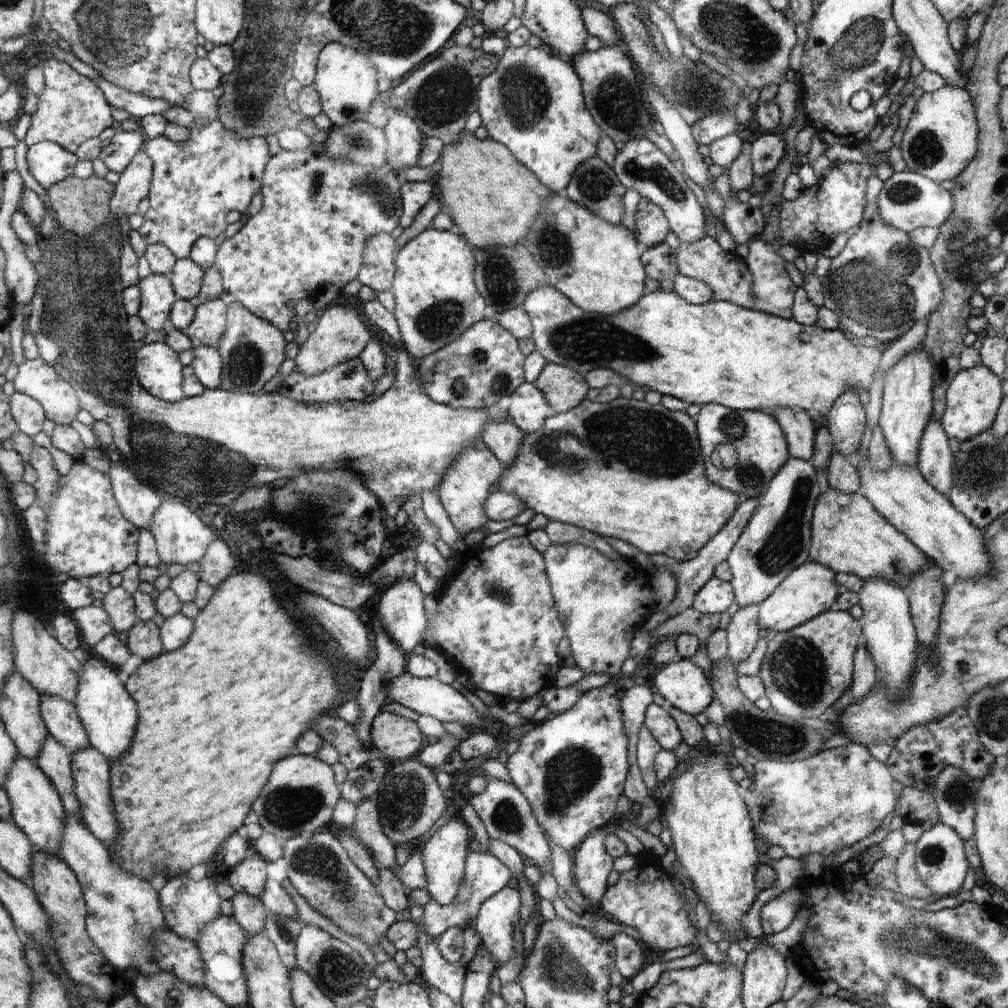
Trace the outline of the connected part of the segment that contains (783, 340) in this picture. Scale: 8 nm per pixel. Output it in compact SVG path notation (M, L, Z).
M546 282L526 295L523 309L533 326L531 337L535 350L548 363L574 368L585 375L595 368L609 368L644 390L679 398L690 404L716 403L726 408L774 413L776 407L804 409L818 419L825 419L828 411L842 395L842 384L857 395L858 386L868 390L874 380L880 351L874 347L858 346L844 338L841 329L829 331L818 325L801 325L799 321L784 319L758 311L745 309L728 301L694 304L674 291L662 289L643 294L639 302L622 312L601 315L581 309L560 289Z

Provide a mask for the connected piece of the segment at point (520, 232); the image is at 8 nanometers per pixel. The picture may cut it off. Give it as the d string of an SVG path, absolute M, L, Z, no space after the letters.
M464 130L458 142L445 145L439 159L442 167L433 181L435 190L441 197L444 212L458 224L461 234L474 248L490 245L511 247L522 242L523 236L531 227L534 214L538 214L542 202L552 194L551 189L548 190L547 185L542 186L535 173L524 166L516 156L512 156L506 146L494 142L490 137L478 138L475 133Z

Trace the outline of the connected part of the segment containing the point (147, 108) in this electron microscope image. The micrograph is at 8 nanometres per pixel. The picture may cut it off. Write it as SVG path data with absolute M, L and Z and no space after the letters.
M104 78L100 79L97 83L100 85L100 88L104 89L113 107L131 112L132 116L136 116L136 118L143 119L153 114L164 115L172 106L166 100L153 99L152 97L126 90L124 87Z

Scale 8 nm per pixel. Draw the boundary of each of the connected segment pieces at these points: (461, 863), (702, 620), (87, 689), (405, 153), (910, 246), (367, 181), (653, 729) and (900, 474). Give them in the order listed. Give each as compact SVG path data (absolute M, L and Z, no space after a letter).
M455 813L447 816L447 819L437 828L430 840L419 849L423 856L423 863L428 876L428 883L425 889L428 891L431 899L434 899L441 905L449 905L455 902L454 898L457 898L456 890L461 885L462 878L465 878L464 873L466 872L470 828L468 828L468 834L466 834L464 820L455 816Z
M692 606L679 615L666 619L654 629L652 634L658 637L676 637L682 633L693 634L698 637L701 646L705 645L714 631L719 628L719 620L720 614L702 614Z
M100 658L86 660L79 673L81 679L79 695L75 700L76 706L91 736L91 744L114 762L116 758L124 756L134 742L136 728L140 722L138 702L128 692L126 682L122 682L118 670L104 664Z
M391 109L383 129L389 140L388 164L392 168L418 165L424 135L419 131L416 121L402 109Z
M873 177L869 181L867 190L869 203L864 215L864 224L859 224L858 232L849 238L838 256L831 258L830 269L820 279L824 307L838 316L843 329L859 338L874 336L886 346L906 334L916 322L927 318L938 308L943 300L943 285L931 260L929 249L916 245L907 232L884 224L877 207L877 196L882 187L883 181L879 177Z
M280 149L278 154L272 156L270 162L266 166L266 176L263 182L262 209L255 215L250 215L247 222L232 238L228 238L220 247L217 254L215 266L222 273L223 283L225 286L222 300L226 304L242 303L244 308L251 310L257 317L263 317L264 320L271 321L276 328L286 332L289 330L290 322L294 318L294 311L288 308L288 302L298 302L302 299L308 299L312 303L316 300L320 290L327 284L335 284L340 289L354 278L359 276L360 270L363 268L363 256L366 254L366 246L374 235L381 232L392 232L398 226L400 216L403 216L403 200L400 200L401 186L398 178L392 175L392 170L386 165L374 168L370 165L359 165L344 159L328 159L321 155L316 155L312 151L287 151Z
M653 702L647 706L644 724L662 749L673 751L683 742L679 725L676 724L672 715Z
M866 463L861 467L862 495L867 497L875 508L897 529L904 533L908 540L913 541L925 554L939 564L946 572L955 572L958 579L984 576L991 570L991 563L987 554L986 545L983 543L983 530L976 527L968 520L967 516L959 511L948 500L946 495L932 486L920 472L917 465L891 465L888 470L874 470Z

